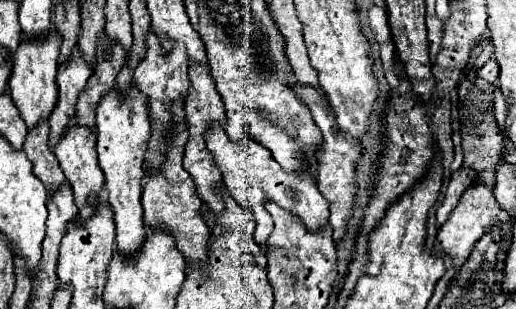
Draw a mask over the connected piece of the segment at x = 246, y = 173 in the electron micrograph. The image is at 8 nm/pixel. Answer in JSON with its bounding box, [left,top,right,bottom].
[207,125,329,251]

